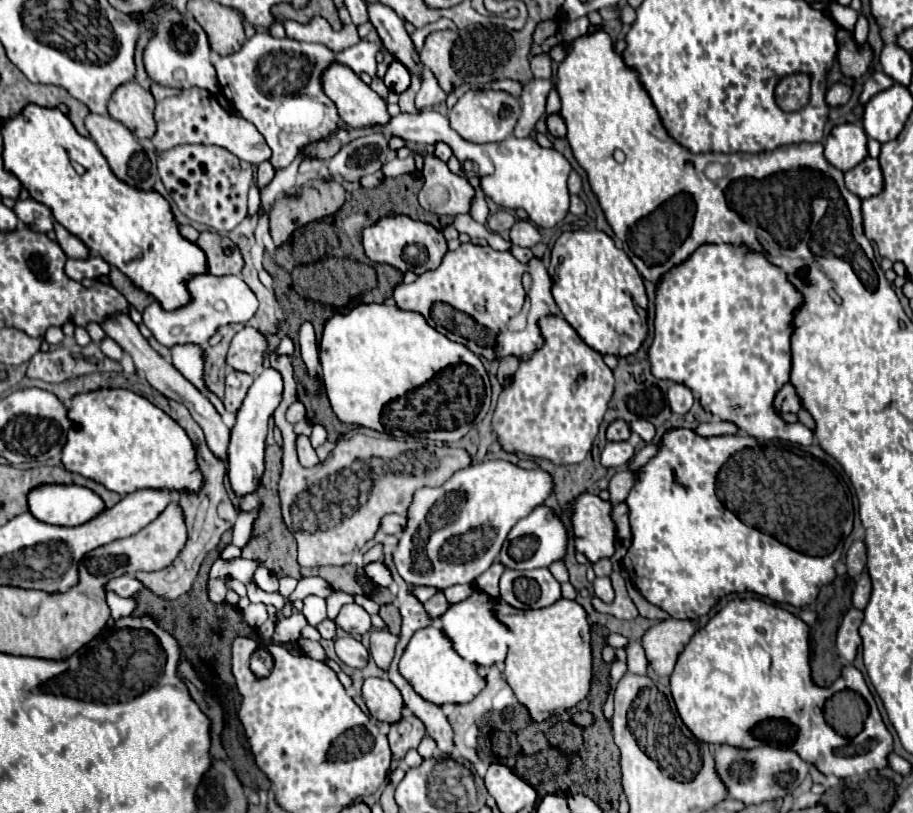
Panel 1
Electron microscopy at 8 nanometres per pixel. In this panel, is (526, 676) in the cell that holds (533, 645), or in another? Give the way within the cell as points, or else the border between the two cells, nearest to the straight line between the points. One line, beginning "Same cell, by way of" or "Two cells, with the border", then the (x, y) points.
Same cell, by way of (530, 660)

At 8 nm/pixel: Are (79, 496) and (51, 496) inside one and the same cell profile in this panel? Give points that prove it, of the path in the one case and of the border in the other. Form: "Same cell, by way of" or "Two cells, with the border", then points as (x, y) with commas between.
Same cell, by way of (65, 497)

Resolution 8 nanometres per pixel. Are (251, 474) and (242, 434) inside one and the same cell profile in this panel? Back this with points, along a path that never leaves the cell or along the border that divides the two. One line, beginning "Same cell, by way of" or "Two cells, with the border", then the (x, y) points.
Same cell, by way of (249, 473)

